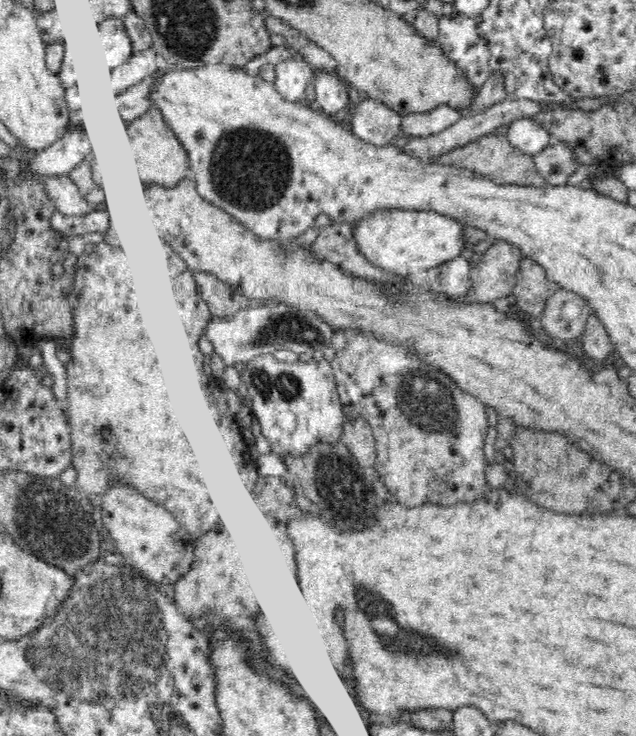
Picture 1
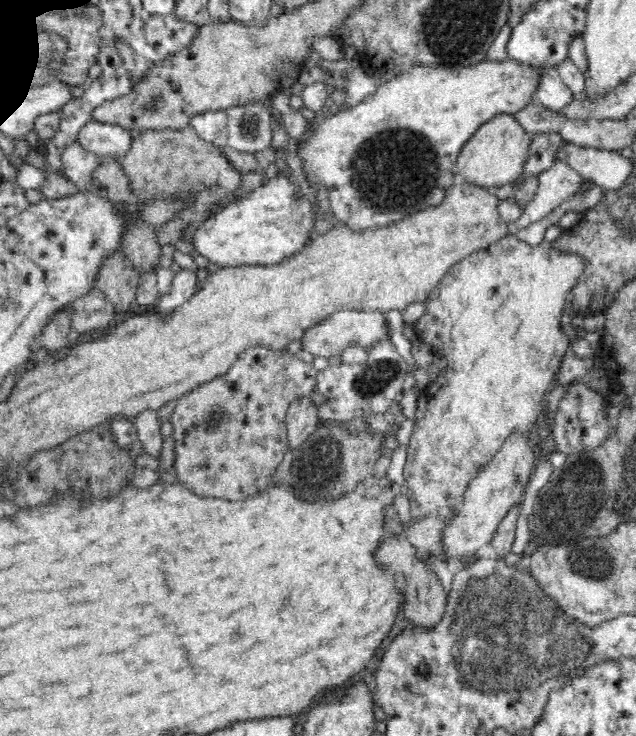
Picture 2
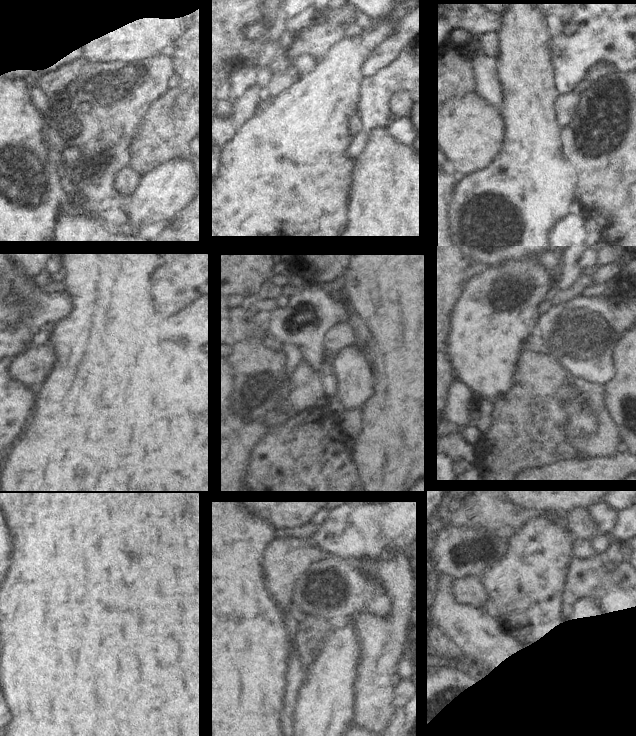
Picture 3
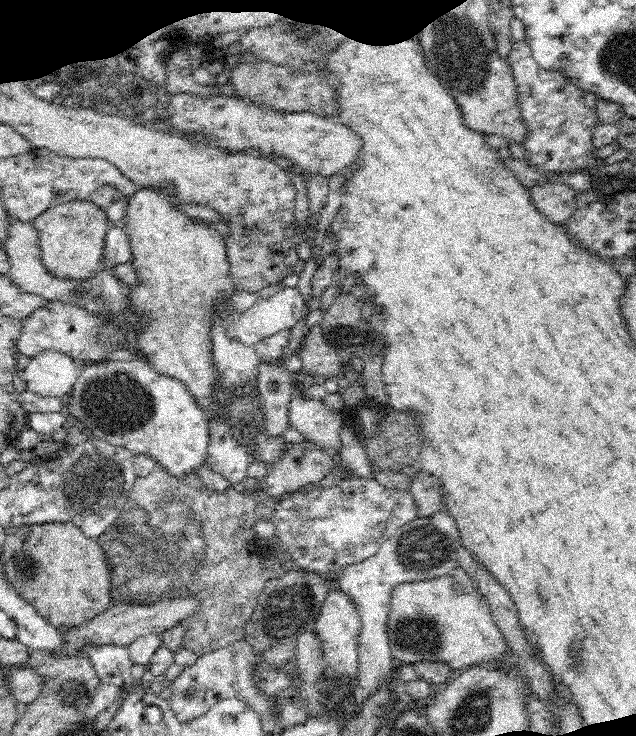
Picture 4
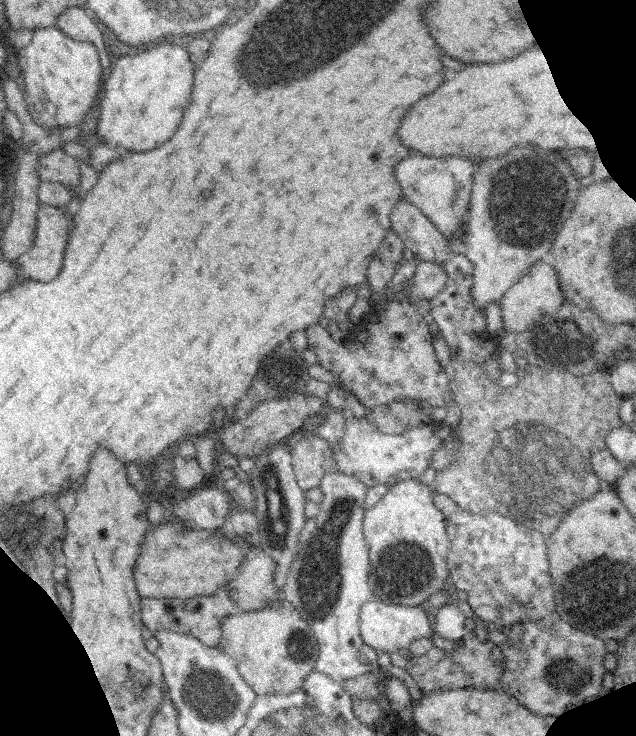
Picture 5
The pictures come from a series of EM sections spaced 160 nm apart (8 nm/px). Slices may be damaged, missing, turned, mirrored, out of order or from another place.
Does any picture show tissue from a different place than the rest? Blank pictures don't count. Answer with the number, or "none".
none

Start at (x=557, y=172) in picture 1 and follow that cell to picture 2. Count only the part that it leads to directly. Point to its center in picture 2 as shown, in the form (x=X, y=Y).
(x=78, y=164)

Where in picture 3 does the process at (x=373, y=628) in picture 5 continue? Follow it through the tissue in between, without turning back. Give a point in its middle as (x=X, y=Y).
(x=567, y=235)

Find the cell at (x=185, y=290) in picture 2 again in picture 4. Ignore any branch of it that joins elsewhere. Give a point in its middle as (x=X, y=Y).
(x=325, y=529)

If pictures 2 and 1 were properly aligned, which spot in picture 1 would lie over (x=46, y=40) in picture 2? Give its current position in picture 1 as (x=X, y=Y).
(x=597, y=37)

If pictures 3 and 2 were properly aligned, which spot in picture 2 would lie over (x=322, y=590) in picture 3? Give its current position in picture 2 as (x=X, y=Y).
(x=116, y=432)

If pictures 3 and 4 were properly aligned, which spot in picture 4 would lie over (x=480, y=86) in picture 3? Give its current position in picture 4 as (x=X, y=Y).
(x=36, y=211)

